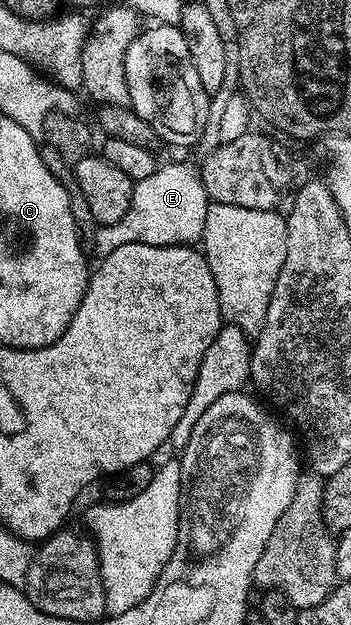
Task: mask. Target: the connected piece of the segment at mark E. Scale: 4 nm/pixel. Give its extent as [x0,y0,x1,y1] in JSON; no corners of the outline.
[91,162,210,256]

